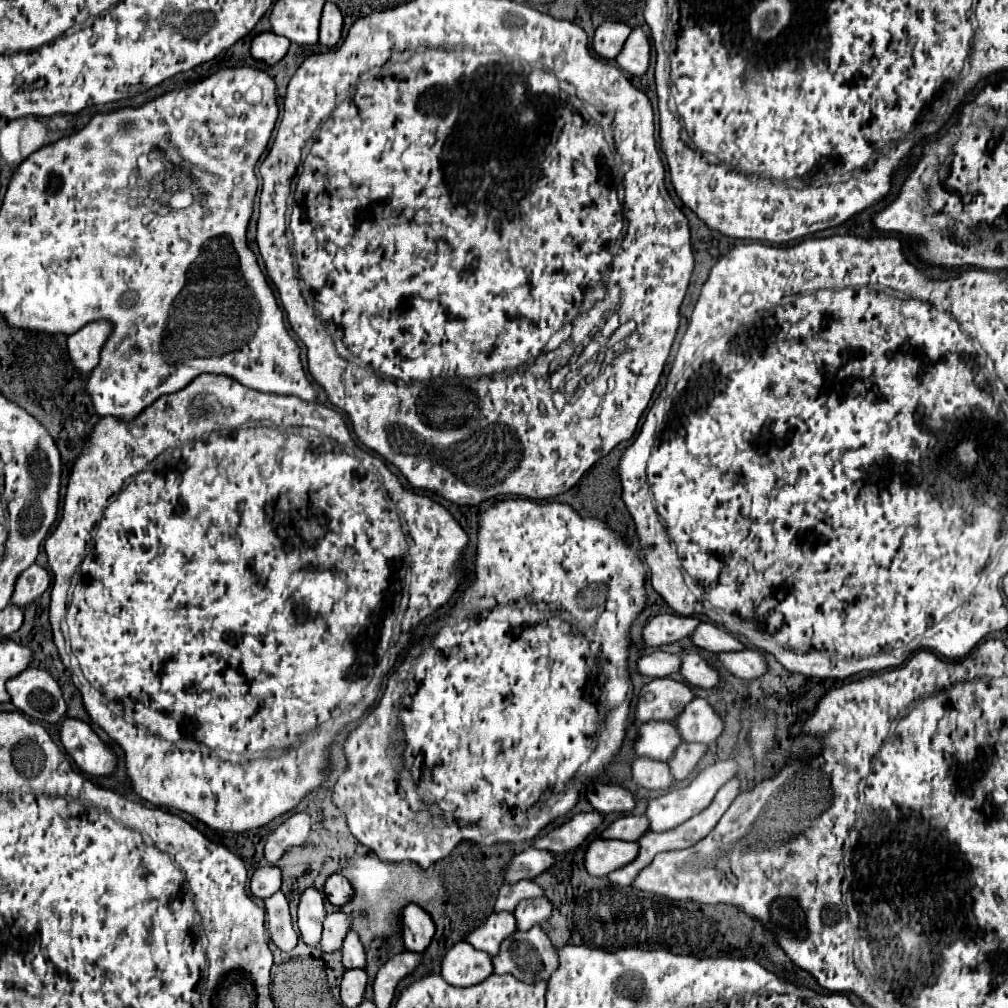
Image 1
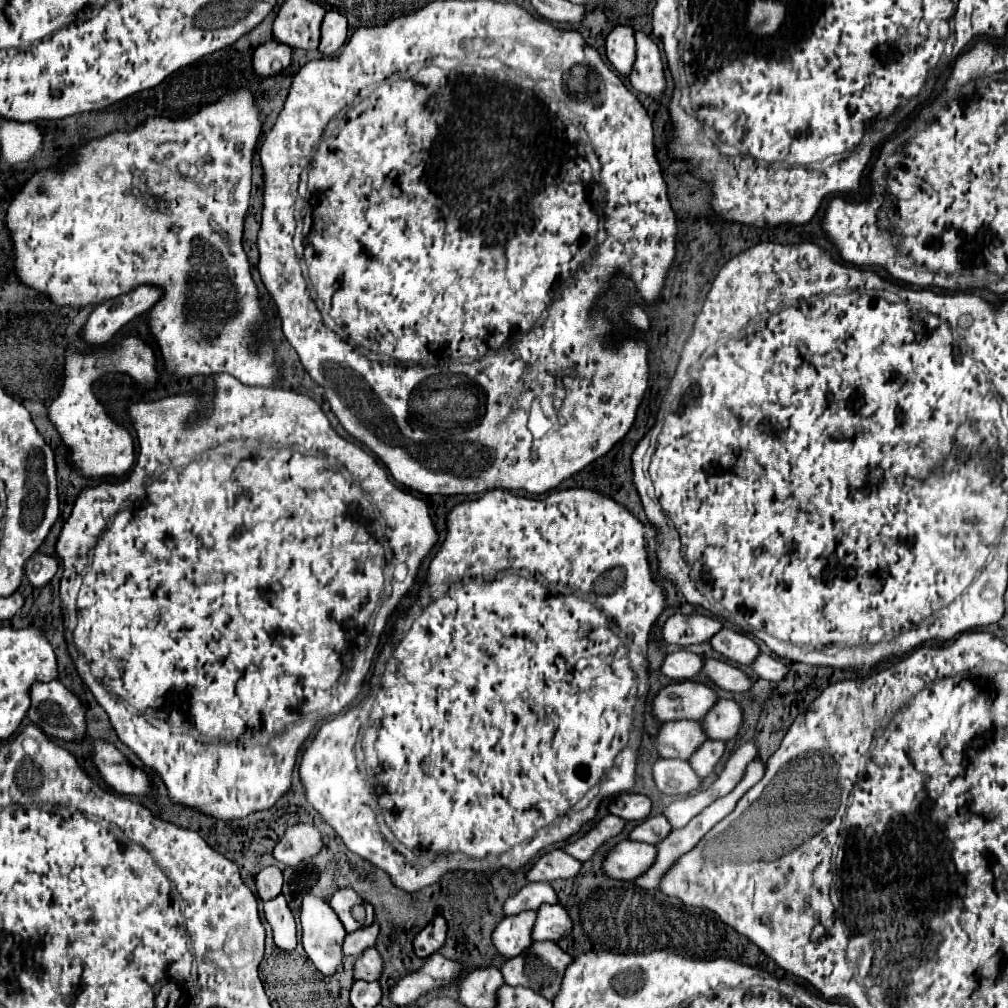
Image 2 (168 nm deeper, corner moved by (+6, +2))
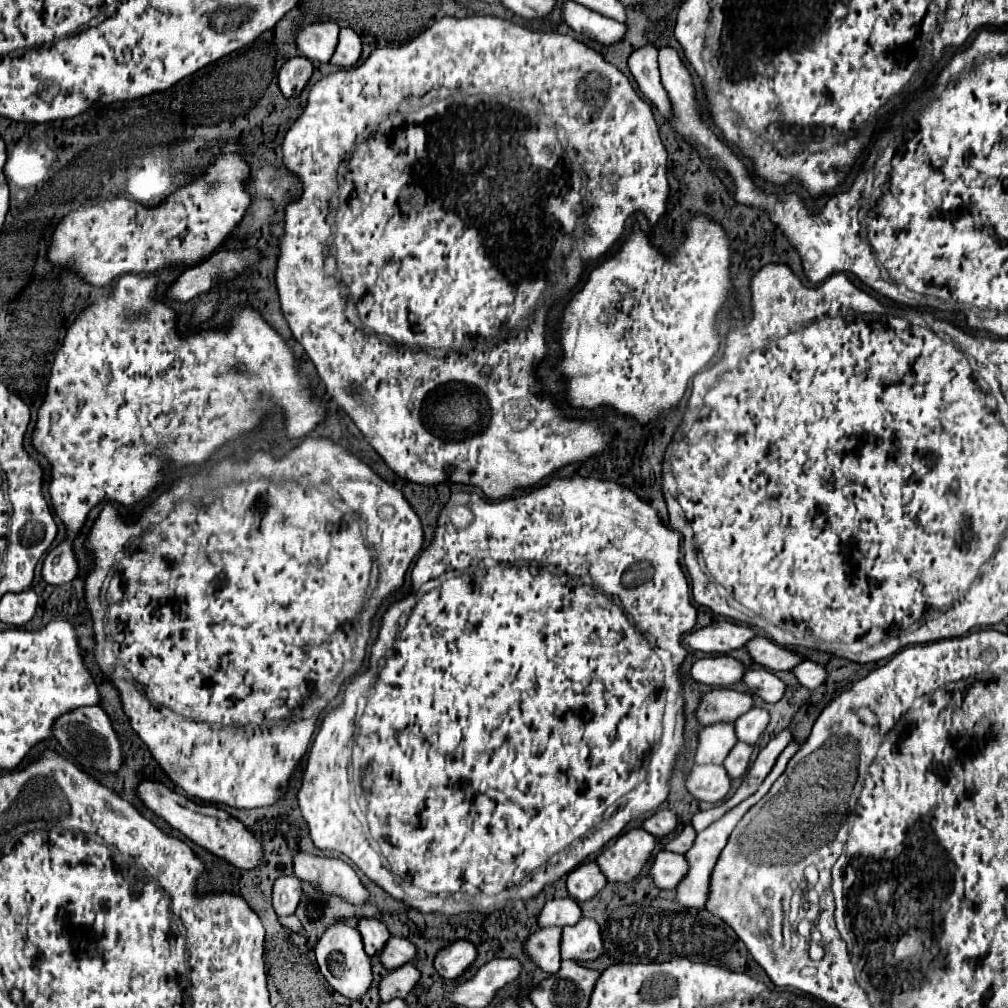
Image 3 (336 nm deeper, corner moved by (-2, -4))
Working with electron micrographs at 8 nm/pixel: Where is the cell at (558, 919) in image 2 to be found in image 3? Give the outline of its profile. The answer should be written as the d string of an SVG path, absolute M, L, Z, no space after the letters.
M582 917L572 927L562 927L562 959L590 961L602 953L600 927L594 919Z

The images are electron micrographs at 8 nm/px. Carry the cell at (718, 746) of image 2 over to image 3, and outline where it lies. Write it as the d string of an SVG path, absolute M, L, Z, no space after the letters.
M738 743L732 747L730 755L726 757L726 763L722 763L726 767L726 773L734 779L734 777L742 777L748 769L750 763L750 755L752 755L752 747L746 743Z

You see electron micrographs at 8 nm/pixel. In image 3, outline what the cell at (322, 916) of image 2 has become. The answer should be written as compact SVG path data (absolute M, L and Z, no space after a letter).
M334 921L324 929L322 937L316 943L316 961L330 987L350 999L360 999L372 983L372 963L362 947L362 937L356 929L342 921Z

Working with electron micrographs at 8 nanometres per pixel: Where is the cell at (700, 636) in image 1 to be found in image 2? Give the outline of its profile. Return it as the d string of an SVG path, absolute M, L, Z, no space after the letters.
M722 629L722 633L716 633L710 639L710 643L718 653L740 665L752 665L760 655L758 643L752 637L734 629Z

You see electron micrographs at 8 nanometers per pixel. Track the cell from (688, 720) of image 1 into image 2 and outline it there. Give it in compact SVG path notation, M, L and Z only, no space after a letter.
M720 699L714 709L702 719L702 725L706 725L706 735L710 739L730 741L738 735L738 729L742 725L744 713L742 707L732 699Z

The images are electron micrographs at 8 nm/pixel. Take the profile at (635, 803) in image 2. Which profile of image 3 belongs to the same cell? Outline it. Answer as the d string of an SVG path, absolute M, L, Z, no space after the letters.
M668 809L656 811L652 817L648 817L648 819L642 821L642 827L644 827L648 833L652 833L652 835L662 837L662 835L670 833L670 831L676 827L676 815L674 815L672 811L668 811Z

